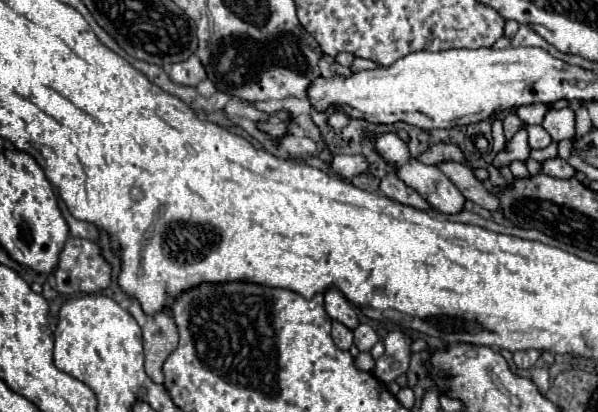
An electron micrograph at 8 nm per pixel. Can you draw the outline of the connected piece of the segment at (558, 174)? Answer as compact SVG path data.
M556 157L556 159L550 159L550 161L542 163L542 173L550 175L550 177L556 177L556 179L572 179L578 171L572 165L568 165L564 159Z

